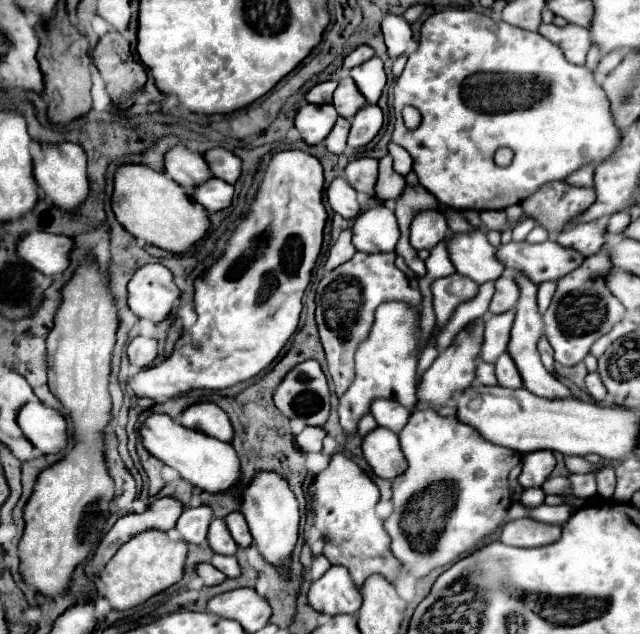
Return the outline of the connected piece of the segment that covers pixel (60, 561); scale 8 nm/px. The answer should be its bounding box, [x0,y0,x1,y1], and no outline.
[20,266,116,594]

